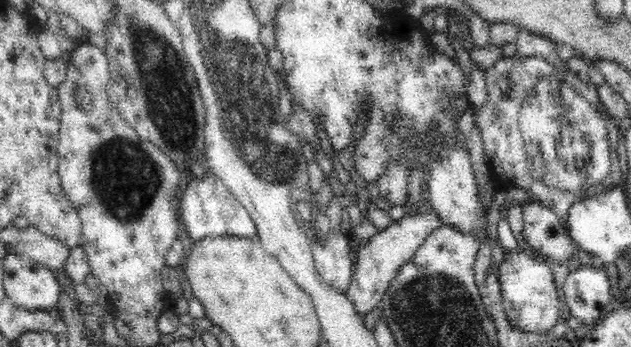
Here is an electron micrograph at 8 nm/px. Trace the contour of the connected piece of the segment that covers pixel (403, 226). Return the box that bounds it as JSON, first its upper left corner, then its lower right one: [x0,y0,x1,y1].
[347,211,444,320]

